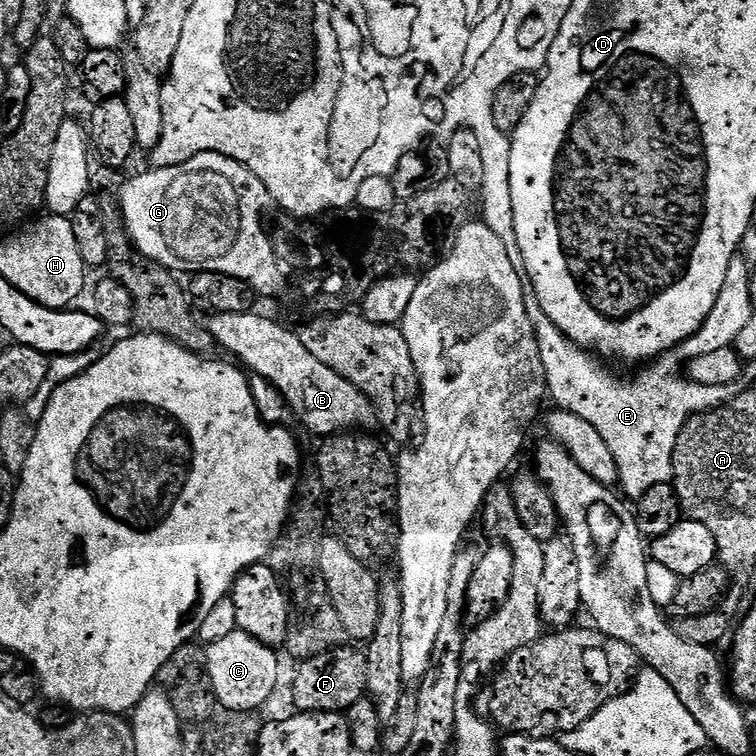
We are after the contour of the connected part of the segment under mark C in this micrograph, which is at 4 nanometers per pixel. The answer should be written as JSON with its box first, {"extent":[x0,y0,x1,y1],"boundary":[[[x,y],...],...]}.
{"extent":[206,630,282,714],"boundary":[[[239,630],[219,638],[206,648],[206,666],[210,674],[212,692],[221,709],[229,708],[238,714],[252,714],[259,710],[271,694],[278,681],[278,668],[282,663],[277,649],[268,648],[258,638]]]}

